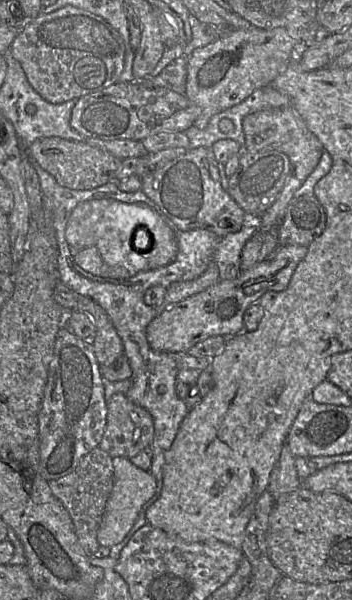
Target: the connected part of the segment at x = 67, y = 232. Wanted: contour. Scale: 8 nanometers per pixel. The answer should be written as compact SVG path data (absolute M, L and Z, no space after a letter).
M32 158L31 162L39 178L45 213L52 219L56 234L59 280L69 289L93 299L108 314L122 340L124 354L132 371L132 385L126 396L145 408L153 418L154 438L150 445L152 464L149 471L156 479L156 491L141 508L128 537L110 547L108 557L118 560L131 536L147 524L145 512L158 499L162 490L165 453L170 449L190 410L175 392L177 354L155 351L147 341L146 328L157 316L157 308L145 304L145 292L151 286L167 288L174 282L193 280L210 263L218 266L220 280L235 279L241 272L242 249L258 229L243 225L240 231L223 237L204 229L176 231L142 190L123 192L115 181L86 190L66 188L59 185Z

